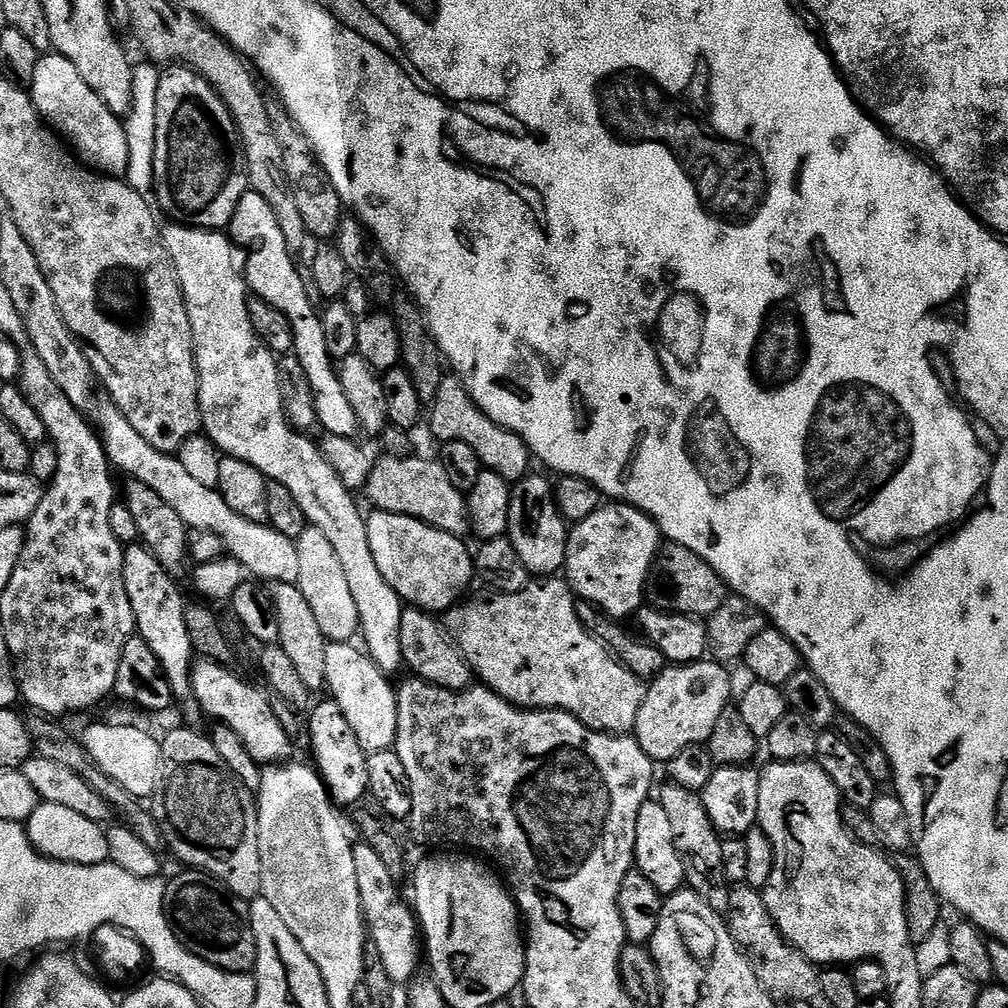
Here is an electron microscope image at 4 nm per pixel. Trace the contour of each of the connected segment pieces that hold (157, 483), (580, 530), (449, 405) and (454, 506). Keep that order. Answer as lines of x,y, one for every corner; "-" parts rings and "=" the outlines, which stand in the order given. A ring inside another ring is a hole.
111,402
99,405
100,428
104,452
108,455
109,465
113,469
125,472
125,477
142,482
162,498
162,502
170,502
178,513
178,518
186,522
189,529
197,532
209,532
222,538
227,555
237,560
244,567
245,573
252,572
257,581
296,583
298,578
298,550
295,540
278,534
267,524
255,524
242,518
221,498
216,488
206,488
198,484
190,474
186,474
182,462
175,455
158,452
142,438
130,422
116,409
-
104,431
104,432
103,432
-
268,580
268,581
264,581
=
608,502
569,531
563,575
579,599
587,600
609,618
624,618
620,616
641,611
648,575
661,547
660,527
645,512
630,504
=
455,374
445,375
442,386
438,386
438,394
430,402
426,412
426,424
432,427
432,432
437,436
440,444
446,442
466,442
474,454
478,454
481,465
487,471
501,476
503,480
515,482
523,480
529,475
534,457
528,451
526,442
518,434
506,430
495,424
470,398
470,394
464,388
464,383
=
384,456
373,463
366,489
368,500
373,504
371,507
399,516
413,516
415,520
443,532
463,533
463,528
465,531
469,527
465,493
454,490
450,478
446,478
446,470
442,470
435,459
416,459
399,460

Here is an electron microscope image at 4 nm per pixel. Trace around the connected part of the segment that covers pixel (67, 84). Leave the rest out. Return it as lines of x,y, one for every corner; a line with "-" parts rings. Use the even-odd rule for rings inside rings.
59,54
41,55
30,95
41,117
67,141
71,151
89,169
113,178
127,177
128,147
121,117
115,116
98,94
82,82
82,74
74,70
74,62

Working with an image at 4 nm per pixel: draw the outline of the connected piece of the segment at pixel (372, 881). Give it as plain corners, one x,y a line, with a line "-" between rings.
363,842
357,843
352,853
354,854
354,870
358,874
358,894
364,911
367,935
374,942
374,946
378,946
382,966
386,966
386,974
390,974
393,985
407,985
417,975
416,967
419,966
420,960
422,964
422,936
418,931
418,921
413,909
409,905
407,908
399,900
397,881
388,867
378,858
378,854
374,854
371,846

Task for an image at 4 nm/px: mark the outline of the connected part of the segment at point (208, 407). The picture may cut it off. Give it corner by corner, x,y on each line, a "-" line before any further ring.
168,222
163,225
162,235
164,237
164,245
168,251
168,257
172,259
172,265
176,271
176,276
180,279
180,289
184,295
184,305
188,311
190,318
190,330
192,331
192,347
196,350
196,369
200,375
200,423
202,425
203,435
207,436
225,457
233,456
242,462
246,462
250,466
254,466
264,475
265,480
286,486
286,490
290,490
290,495
294,497
294,502
298,502
298,507
302,510
302,514
309,522
311,527
319,530
324,537
330,542
330,546
334,546
334,555
338,558
338,563
342,565
342,575
346,577
346,586
350,586
350,598
354,598
354,606
358,606
358,622
360,623
359,636
366,640
369,647
369,658
371,658
385,676
395,677
395,672
399,668
405,667
404,659
402,658
402,614
406,607
400,595
394,590
394,586
390,586
390,582
386,582
386,578
382,578
382,570
378,570
378,562
374,562
374,554
370,551
370,542
368,541
368,521
365,513
360,513
360,508
356,505
353,489
348,488
342,482
342,478
338,478
338,474
334,474
330,462
326,462
326,458
320,452
319,443
311,435
298,432
293,428
288,421
288,416
284,412
284,399
282,398
282,385
280,382
280,366
277,357
271,350
265,346
258,338
258,334
254,330
254,326
250,322
250,314
248,313
248,302
250,299
249,293
246,291
246,280
242,275
241,269
236,268
236,256
232,253
234,244
231,239
223,231
209,230
207,228
190,228
183,224

